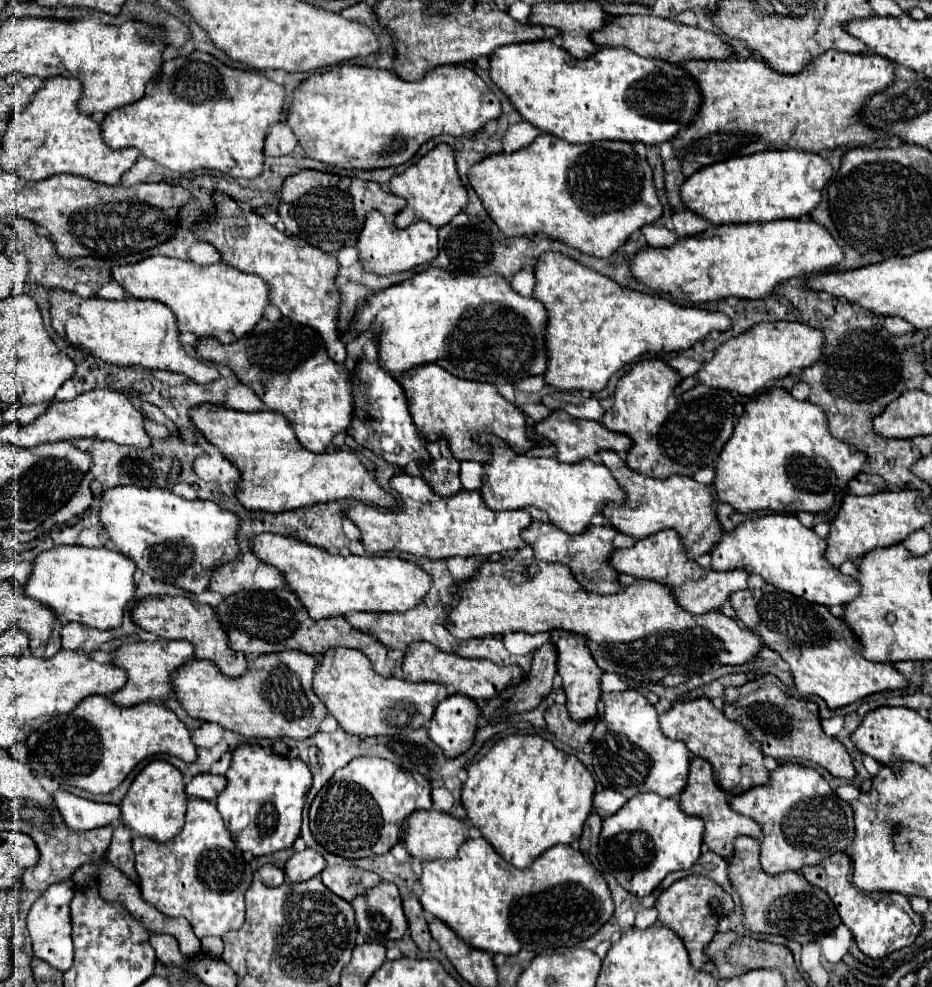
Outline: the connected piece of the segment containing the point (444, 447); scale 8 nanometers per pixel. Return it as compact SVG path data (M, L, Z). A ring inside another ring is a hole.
M433 441L427 445L427 451L431 455L431 465L421 467L423 477L431 485L431 489L441 497L451 497L461 491L459 481L459 461L453 459L447 441Z

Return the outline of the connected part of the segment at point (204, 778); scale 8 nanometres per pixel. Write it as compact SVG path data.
M201 773L201 775L195 775L187 783L187 795L197 797L197 799L205 799L205 801L213 801L225 789L225 785L227 785L227 779L223 775Z

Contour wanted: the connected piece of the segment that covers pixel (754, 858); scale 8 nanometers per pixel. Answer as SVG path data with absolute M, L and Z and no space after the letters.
M737 837L733 841L735 853L729 861L729 881L741 897L743 925L753 933L773 933L793 939L797 943L817 941L829 935L839 923L837 909L829 895L815 885L809 885L801 873L785 871L781 875L769 875L759 865L759 841L753 837Z

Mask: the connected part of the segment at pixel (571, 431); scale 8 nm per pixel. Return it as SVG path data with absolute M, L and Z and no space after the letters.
M551 411L549 417L545 417L543 421L533 425L533 431L541 437L545 437L547 441L551 441L557 449L557 459L561 463L579 463L591 455L595 455L599 449L609 449L609 451L619 451L619 453L627 453L631 447L631 439L623 433L613 433L605 427L601 427L599 421L587 421L587 419L575 419L565 411Z

